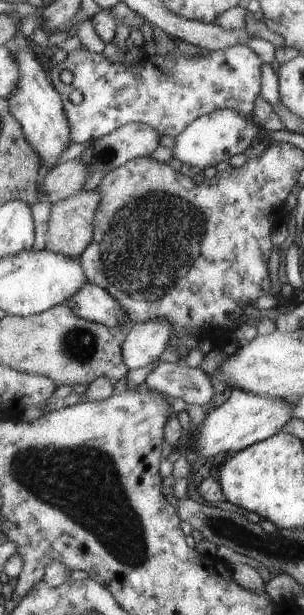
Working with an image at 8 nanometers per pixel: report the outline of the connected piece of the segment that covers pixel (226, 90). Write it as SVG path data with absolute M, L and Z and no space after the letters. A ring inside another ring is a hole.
M240 44L218 51L200 49L194 56L186 56L175 46L168 54L145 54L136 70L110 62L101 53L82 49L70 50L62 63L50 69L48 76L60 94L70 141L82 143L105 136L125 123L144 124L160 137L176 137L194 120L218 109L232 110L257 124L252 119L252 109L261 93L261 67L260 58ZM62 70L72 74L68 84L59 81ZM74 89L82 93L80 104L69 100L68 95Z

